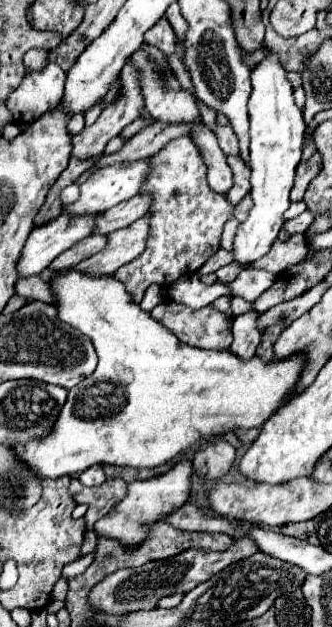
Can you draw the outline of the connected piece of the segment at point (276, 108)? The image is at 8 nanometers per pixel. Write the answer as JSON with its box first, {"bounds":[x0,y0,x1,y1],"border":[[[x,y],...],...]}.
{"bounds":[234,46,304,266],"border":[[[262,46],[266,54],[262,62],[252,68],[252,94],[248,100],[248,116],[250,116],[250,160],[248,166],[252,170],[252,190],[250,196],[254,206],[246,222],[240,224],[234,238],[234,260],[242,266],[262,258],[268,254],[272,242],[276,240],[282,224],[284,212],[290,206],[290,188],[294,184],[294,170],[302,158],[302,140],[304,140],[304,118],[302,110],[294,104],[292,86],[286,78],[284,66],[280,66],[280,56],[274,50]]]}

